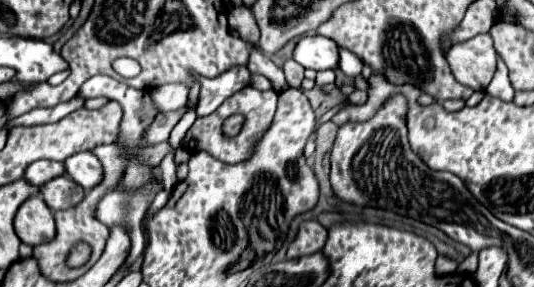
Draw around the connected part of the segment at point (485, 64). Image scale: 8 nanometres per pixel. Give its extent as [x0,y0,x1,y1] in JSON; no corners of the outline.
[447,34,497,92]

